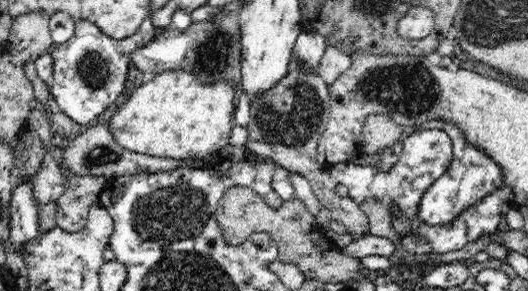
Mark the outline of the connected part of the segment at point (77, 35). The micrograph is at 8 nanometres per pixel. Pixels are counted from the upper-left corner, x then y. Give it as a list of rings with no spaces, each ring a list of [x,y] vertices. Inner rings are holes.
[[[81,19],[76,21],[74,36],[68,42],[55,42],[49,54],[53,57],[54,72],[49,83],[50,96],[54,98],[59,108],[69,118],[79,124],[89,124],[95,118],[107,116],[111,110],[122,100],[121,94],[125,92],[125,82],[127,82],[129,64],[131,64],[130,54],[136,48],[145,46],[157,34],[157,28],[152,24],[151,19],[145,19],[141,28],[133,36],[125,39],[113,39],[103,34],[103,32],[89,20]]]

